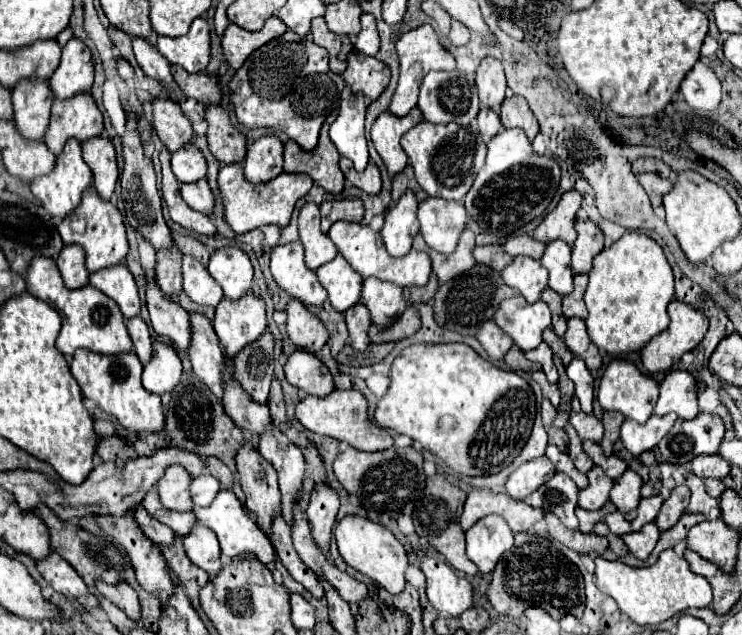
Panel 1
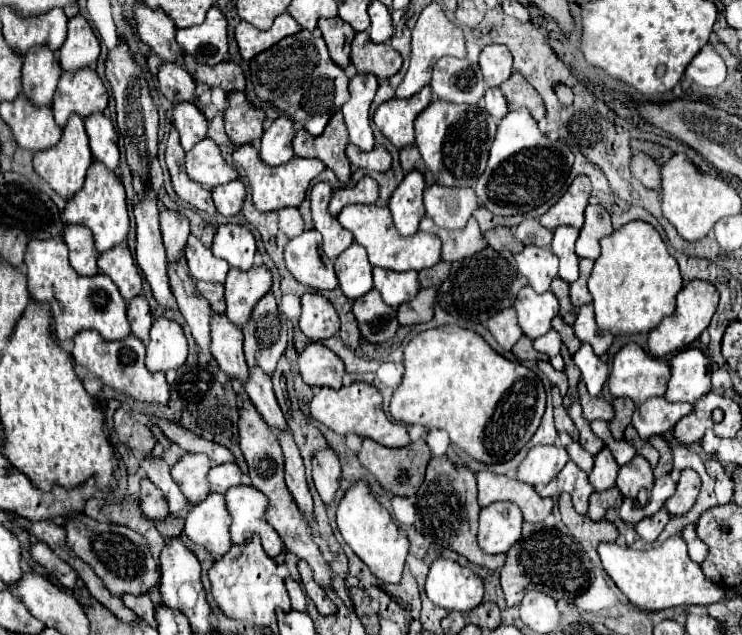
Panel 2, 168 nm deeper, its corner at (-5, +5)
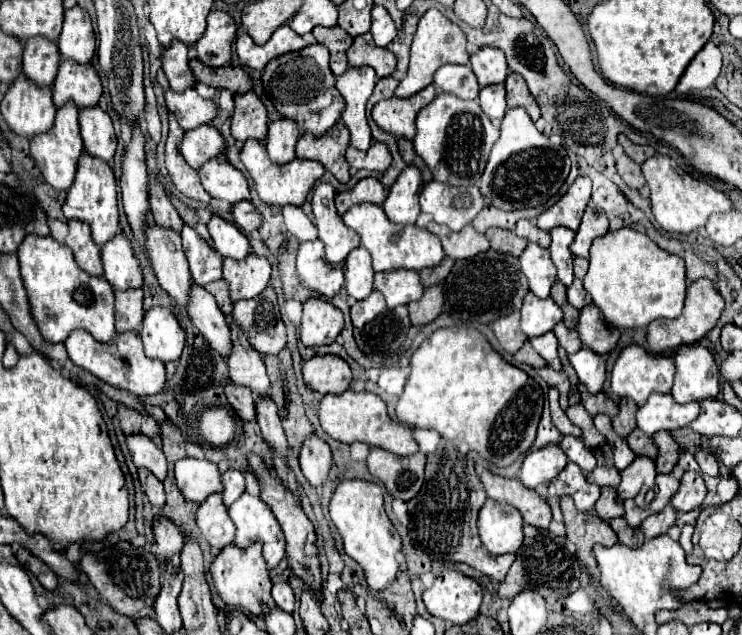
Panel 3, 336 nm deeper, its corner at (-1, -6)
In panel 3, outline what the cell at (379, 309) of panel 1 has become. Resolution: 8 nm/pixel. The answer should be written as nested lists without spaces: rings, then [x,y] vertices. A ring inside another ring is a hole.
[[[379,272],[375,274],[375,290],[379,290],[389,308],[415,302],[423,296],[423,284],[417,272]]]

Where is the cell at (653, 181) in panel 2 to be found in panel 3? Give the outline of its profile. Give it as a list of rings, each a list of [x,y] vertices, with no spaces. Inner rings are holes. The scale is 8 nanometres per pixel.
[[[625,154],[617,160],[617,172],[619,172],[619,176],[625,180],[625,184],[627,184],[629,188],[639,190],[639,188],[645,184],[641,166],[635,164],[635,162],[633,162],[629,156],[625,156]]]

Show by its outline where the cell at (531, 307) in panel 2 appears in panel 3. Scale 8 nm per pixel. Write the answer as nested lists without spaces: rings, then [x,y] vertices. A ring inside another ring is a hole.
[[[527,292],[521,308],[521,330],[533,338],[541,336],[543,332],[553,330],[553,326],[563,318],[561,308],[555,304],[555,300],[549,298],[537,298],[533,292]]]

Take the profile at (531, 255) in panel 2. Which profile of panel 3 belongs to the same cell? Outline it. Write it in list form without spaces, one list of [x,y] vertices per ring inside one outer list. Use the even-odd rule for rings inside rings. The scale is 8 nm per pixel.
[[[527,244],[519,260],[523,274],[529,280],[531,292],[535,292],[539,298],[547,298],[551,286],[557,280],[557,268],[549,258],[547,248],[539,248],[539,244]]]

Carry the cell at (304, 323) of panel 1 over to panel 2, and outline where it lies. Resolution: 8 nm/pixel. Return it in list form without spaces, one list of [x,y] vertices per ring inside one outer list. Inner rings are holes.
[[[305,293],[301,297],[299,327],[311,341],[323,341],[339,331],[339,317],[323,295]]]

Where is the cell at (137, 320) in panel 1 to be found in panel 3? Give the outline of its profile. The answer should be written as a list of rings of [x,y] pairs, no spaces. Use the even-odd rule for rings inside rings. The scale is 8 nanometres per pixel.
[[[133,288],[127,292],[115,290],[115,328],[117,332],[139,332],[143,322],[143,290]]]

